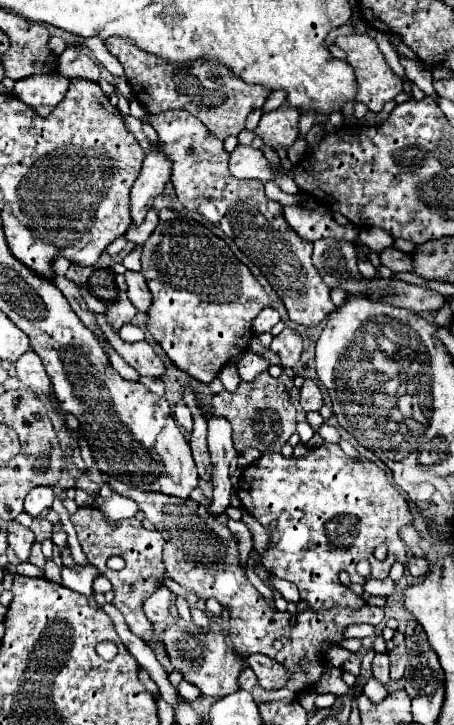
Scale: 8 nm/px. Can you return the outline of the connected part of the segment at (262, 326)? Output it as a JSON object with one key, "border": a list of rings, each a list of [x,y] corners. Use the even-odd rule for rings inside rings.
{"border":[[[265,307],[265,311],[261,311],[261,315],[257,315],[257,319],[253,321],[253,331],[255,333],[263,333],[263,331],[271,331],[273,325],[279,323],[279,313],[273,307]]]}

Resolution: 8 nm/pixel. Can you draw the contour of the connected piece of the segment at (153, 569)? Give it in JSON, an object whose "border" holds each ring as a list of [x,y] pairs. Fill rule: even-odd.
{"border":[[[93,505],[91,507],[79,507],[71,515],[71,521],[77,529],[79,543],[83,547],[83,553],[87,555],[89,563],[93,567],[97,567],[99,573],[105,575],[113,583],[113,589],[115,589],[113,605],[123,613],[131,631],[137,637],[141,637],[147,645],[151,645],[155,641],[155,631],[153,631],[153,625],[149,623],[149,619],[143,613],[143,603],[163,585],[165,567],[163,567],[161,551],[163,551],[165,539],[157,531],[145,529],[141,525],[141,521],[135,519],[135,517],[121,519],[121,521],[109,521],[109,519],[105,519],[103,511],[99,507],[93,507]],[[111,555],[121,555],[125,559],[123,571],[107,569],[105,563]]]}

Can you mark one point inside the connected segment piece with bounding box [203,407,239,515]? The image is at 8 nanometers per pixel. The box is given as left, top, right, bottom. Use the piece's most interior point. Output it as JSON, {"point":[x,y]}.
{"point":[222,451]}

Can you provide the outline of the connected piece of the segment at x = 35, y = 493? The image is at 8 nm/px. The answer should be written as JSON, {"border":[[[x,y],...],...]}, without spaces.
{"border":[[[39,485],[33,491],[29,491],[29,495],[25,497],[25,511],[31,517],[37,517],[37,515],[41,515],[41,511],[49,509],[53,501],[55,501],[53,485]]]}

